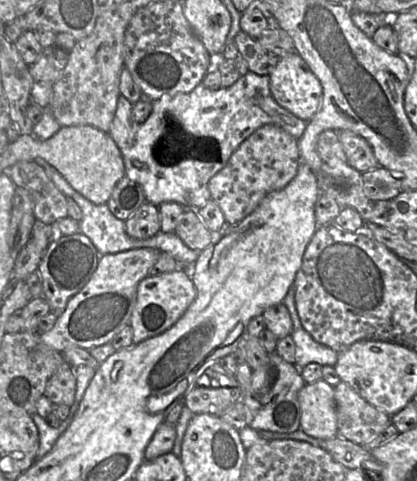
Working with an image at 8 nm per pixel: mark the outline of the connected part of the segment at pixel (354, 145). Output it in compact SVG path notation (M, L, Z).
M349 130L333 131L337 132L347 157L347 162L351 167L360 173L379 167L372 147L363 137Z

